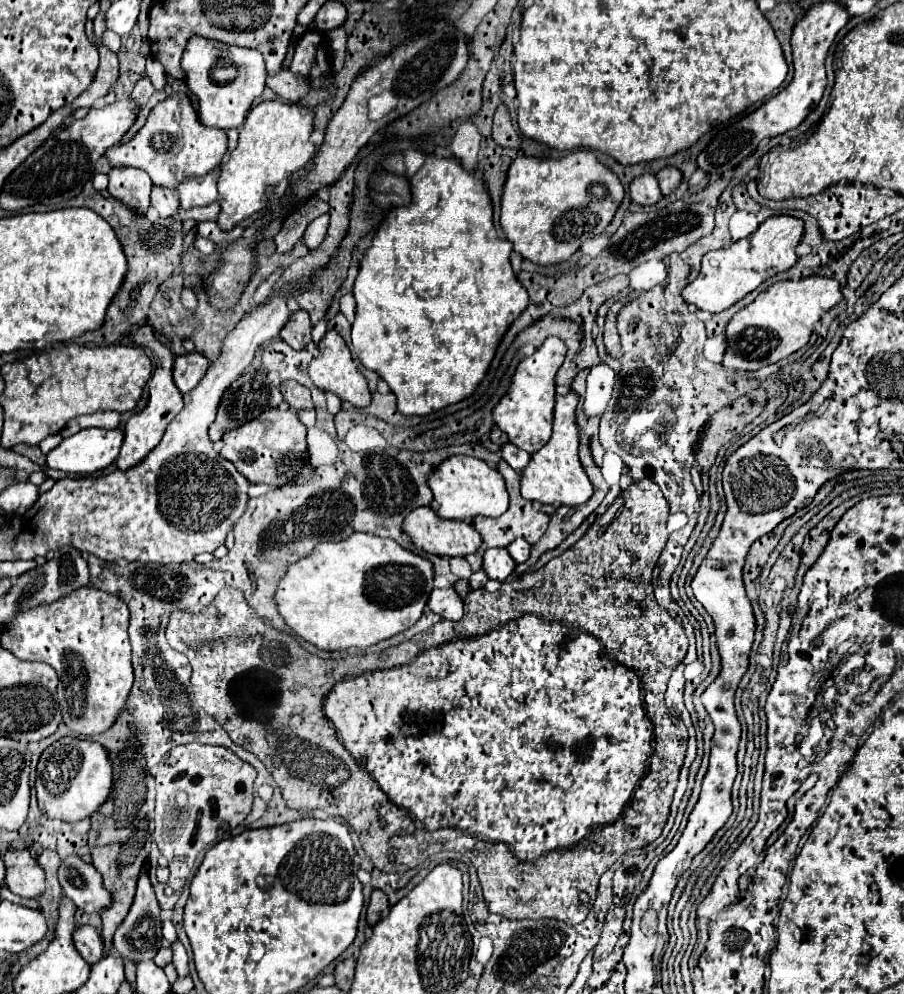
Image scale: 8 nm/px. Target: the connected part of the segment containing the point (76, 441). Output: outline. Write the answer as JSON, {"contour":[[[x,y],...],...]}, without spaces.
{"contour":[[[82,429],[80,433],[68,437],[68,439],[62,439],[62,443],[46,455],[44,467],[60,469],[60,471],[72,473],[72,475],[90,475],[94,471],[100,471],[100,469],[108,467],[110,463],[114,463],[118,459],[122,441],[124,441],[122,429],[114,429],[114,431],[108,431],[108,429]]]}

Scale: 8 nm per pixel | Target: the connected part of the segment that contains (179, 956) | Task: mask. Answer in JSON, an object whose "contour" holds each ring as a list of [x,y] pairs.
{"contour":[[[180,941],[172,943],[170,947],[172,947],[172,953],[174,953],[172,963],[174,963],[174,967],[176,967],[178,975],[180,975],[180,977],[188,975],[188,955],[186,955],[186,949],[182,947],[182,943],[180,943]]]}

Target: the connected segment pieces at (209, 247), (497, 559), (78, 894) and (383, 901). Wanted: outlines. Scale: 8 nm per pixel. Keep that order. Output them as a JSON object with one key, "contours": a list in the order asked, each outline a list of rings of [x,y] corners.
{"contours":[[[[196,233],[196,237],[194,237],[194,247],[196,247],[198,251],[202,251],[202,253],[206,253],[206,255],[210,255],[210,253],[214,253],[214,249],[216,249],[216,245],[214,245],[214,241],[210,241],[210,239],[206,239],[206,237],[202,237],[200,233]]],[[[488,549],[484,553],[482,569],[494,581],[504,581],[514,571],[514,567],[516,567],[516,563],[512,561],[512,557],[506,549]]],[[[70,855],[66,857],[60,867],[58,867],[58,881],[62,885],[62,891],[68,899],[74,901],[76,907],[88,911],[88,913],[100,913],[102,907],[110,905],[110,893],[102,887],[102,877],[100,873],[94,869],[94,865],[84,863],[80,855]]],[[[376,889],[376,891],[372,891],[372,897],[370,897],[370,903],[366,909],[366,923],[370,927],[376,925],[380,921],[380,917],[384,915],[384,911],[388,911],[388,897],[380,889]]]]}

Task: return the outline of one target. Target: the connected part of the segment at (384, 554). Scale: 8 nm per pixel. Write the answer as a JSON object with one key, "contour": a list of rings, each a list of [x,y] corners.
{"contour":[[[352,533],[344,541],[324,541],[318,543],[310,555],[294,561],[282,581],[278,583],[274,601],[284,623],[300,635],[304,641],[312,643],[324,651],[344,651],[350,647],[370,647],[400,631],[412,627],[424,613],[428,593],[432,591],[432,563],[392,539]]]}

